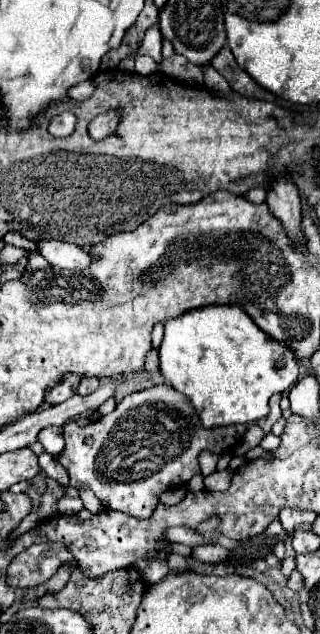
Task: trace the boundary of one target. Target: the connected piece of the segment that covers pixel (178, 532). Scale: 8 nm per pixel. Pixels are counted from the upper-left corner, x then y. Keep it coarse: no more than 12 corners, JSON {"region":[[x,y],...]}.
{"region":[[170,527],[164,533],[168,543],[184,543],[188,547],[212,543],[196,535],[188,527]]}

